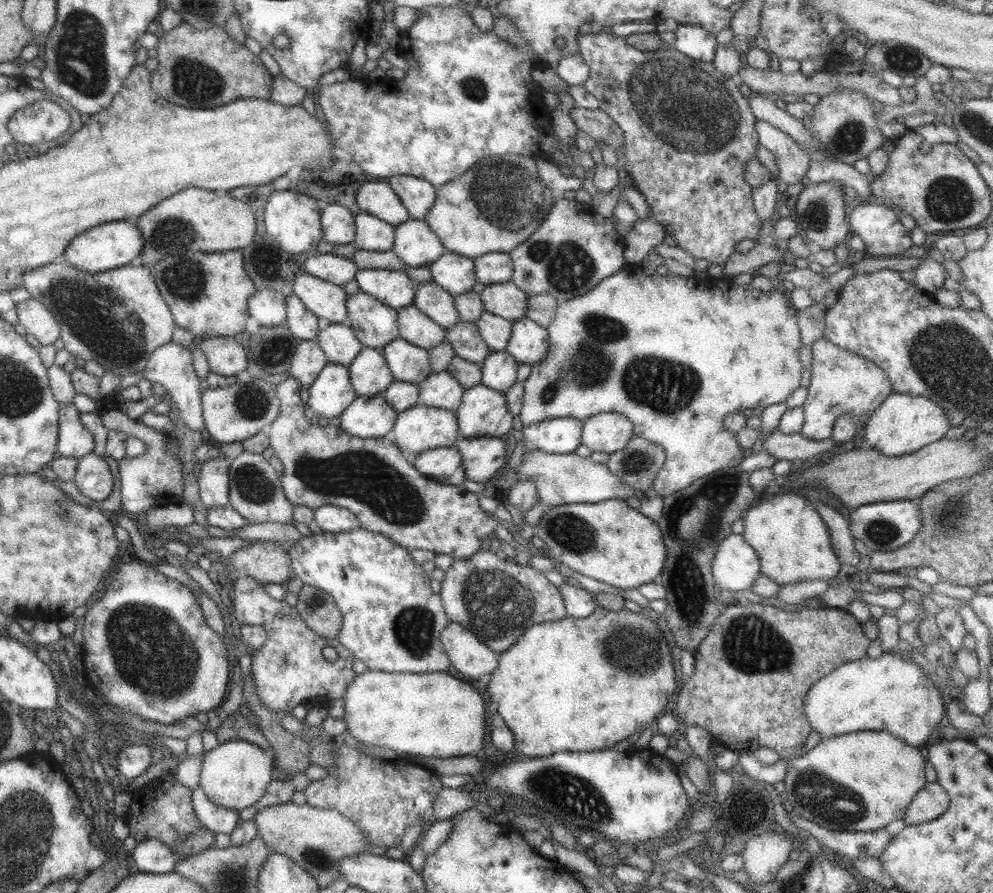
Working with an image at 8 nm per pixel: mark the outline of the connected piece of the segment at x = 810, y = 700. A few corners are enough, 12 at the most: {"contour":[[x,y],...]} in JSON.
{"contour":[[902,654],[845,662],[803,697],[821,739],[921,747],[945,716]]}

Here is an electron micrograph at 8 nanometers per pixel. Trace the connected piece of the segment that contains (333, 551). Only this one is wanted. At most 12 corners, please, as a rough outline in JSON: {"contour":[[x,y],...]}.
{"contour":[[359,526],[289,544],[368,670],[447,673],[449,620],[409,550]]}

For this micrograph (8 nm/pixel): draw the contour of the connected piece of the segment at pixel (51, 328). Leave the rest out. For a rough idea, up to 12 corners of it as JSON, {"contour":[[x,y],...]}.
{"contour":[[17,302],[18,324],[41,345],[60,338],[41,302]]}

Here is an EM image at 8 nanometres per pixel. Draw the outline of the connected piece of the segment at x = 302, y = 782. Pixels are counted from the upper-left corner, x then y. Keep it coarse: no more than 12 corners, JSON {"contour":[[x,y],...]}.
{"contour":[[303,772],[291,780],[272,779],[263,796],[244,811],[251,817],[259,809],[291,801],[311,780]]}

